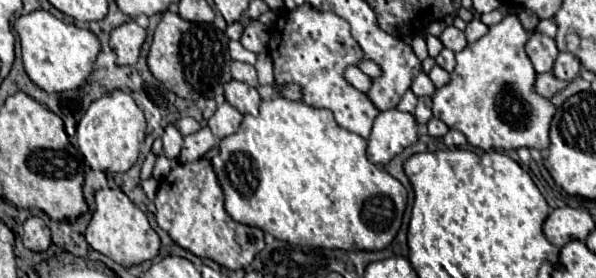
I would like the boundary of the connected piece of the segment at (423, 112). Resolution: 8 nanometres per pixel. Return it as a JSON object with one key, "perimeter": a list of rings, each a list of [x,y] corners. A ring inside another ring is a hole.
{"perimeter":[[[420,97],[418,105],[414,109],[414,119],[418,123],[428,123],[432,119],[432,99],[430,97]]]}

